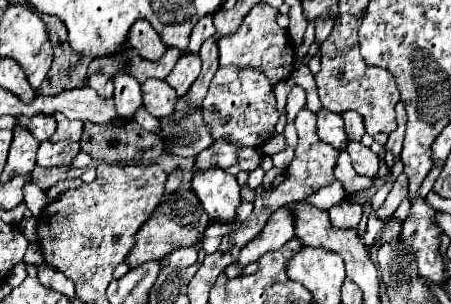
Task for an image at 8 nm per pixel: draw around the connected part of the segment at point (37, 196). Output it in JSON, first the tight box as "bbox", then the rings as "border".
{"bbox":[25,182,47,218],"border":[[[29,182],[29,184],[25,186],[25,204],[27,204],[27,208],[31,210],[31,214],[33,214],[35,218],[39,218],[39,214],[43,212],[43,206],[47,206],[47,196],[45,196],[45,192],[39,190],[33,182]]]}

